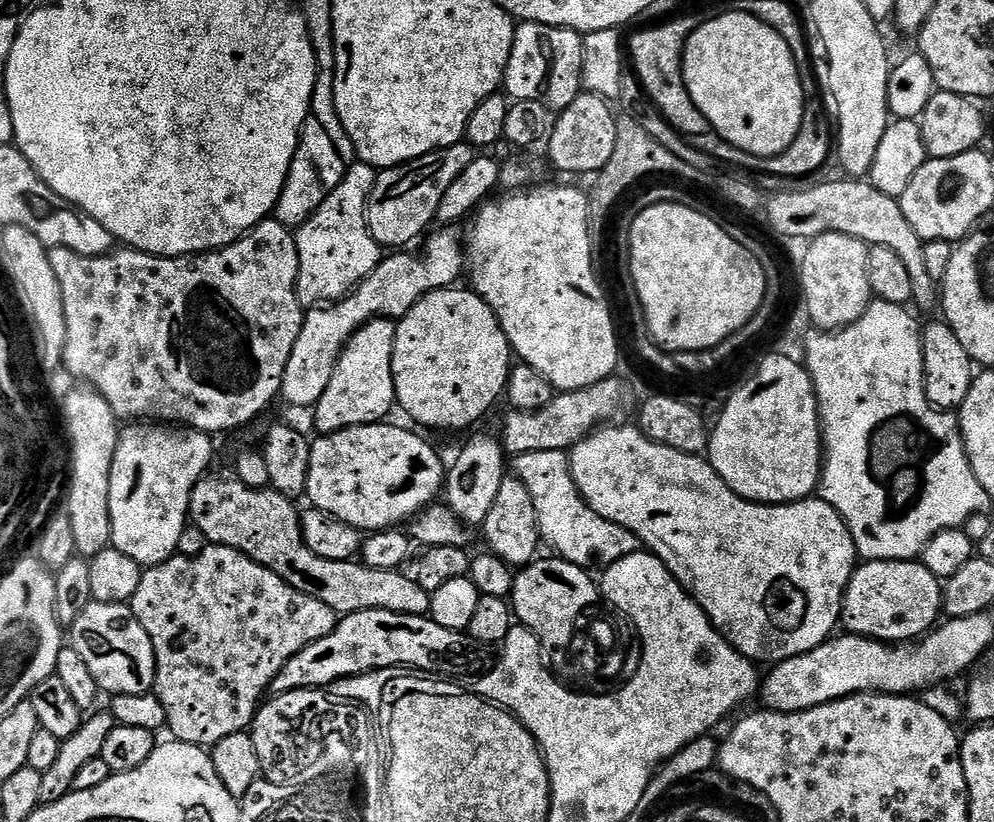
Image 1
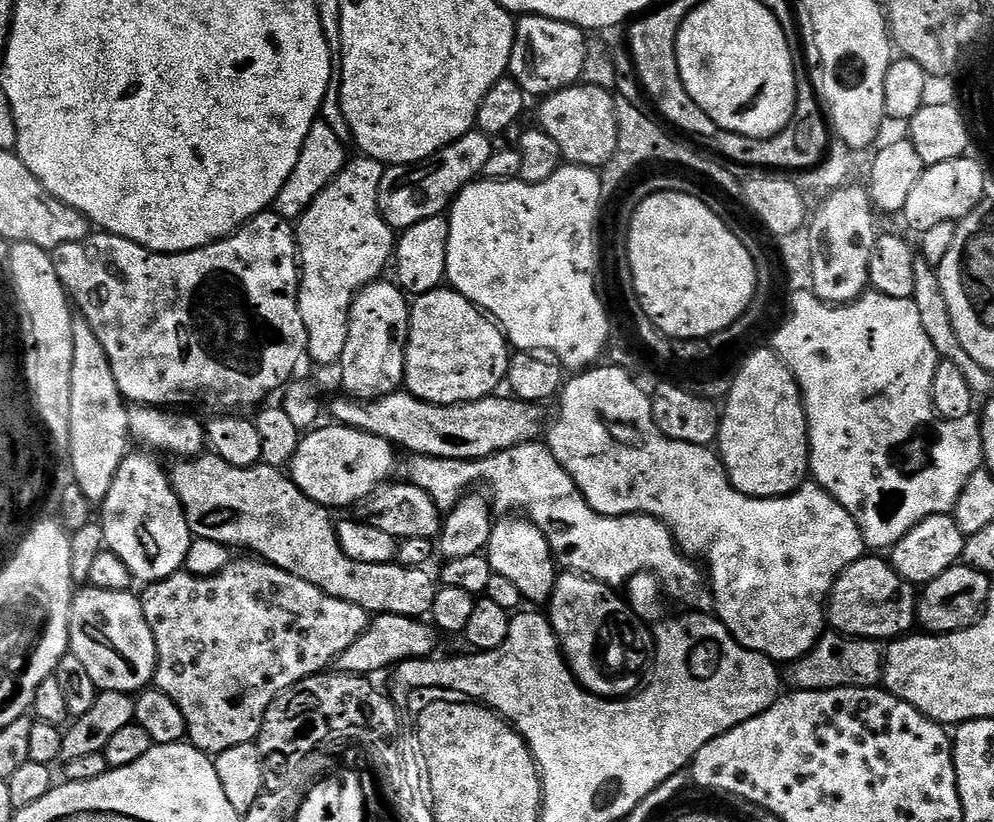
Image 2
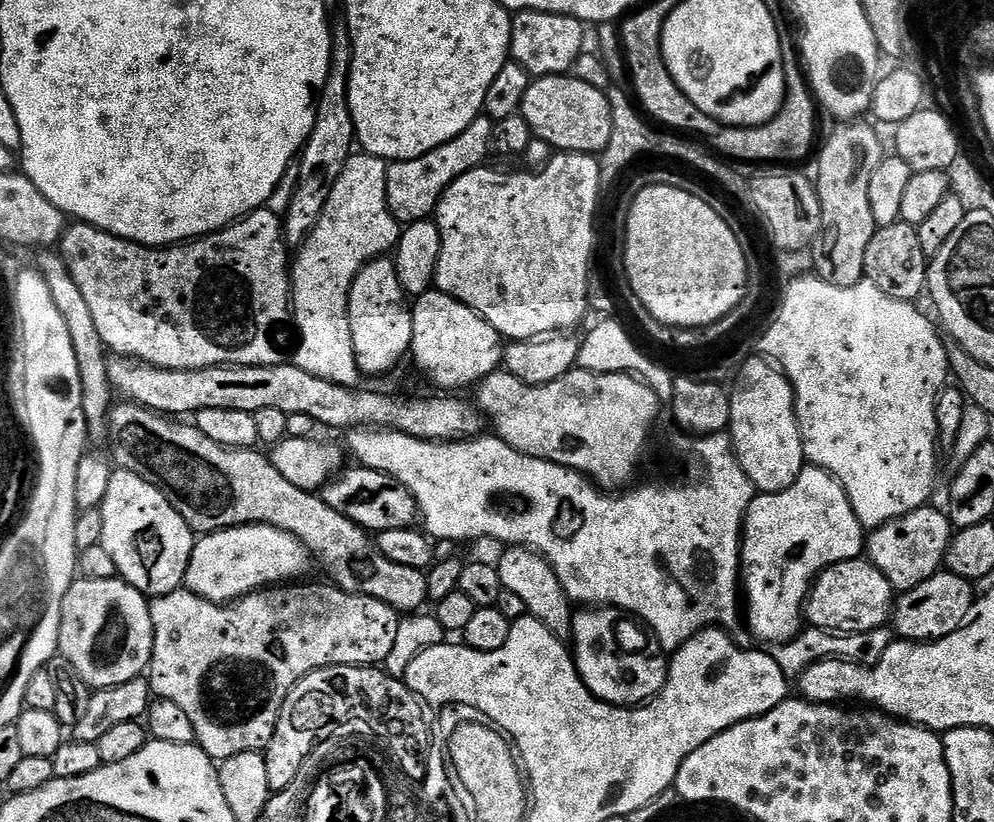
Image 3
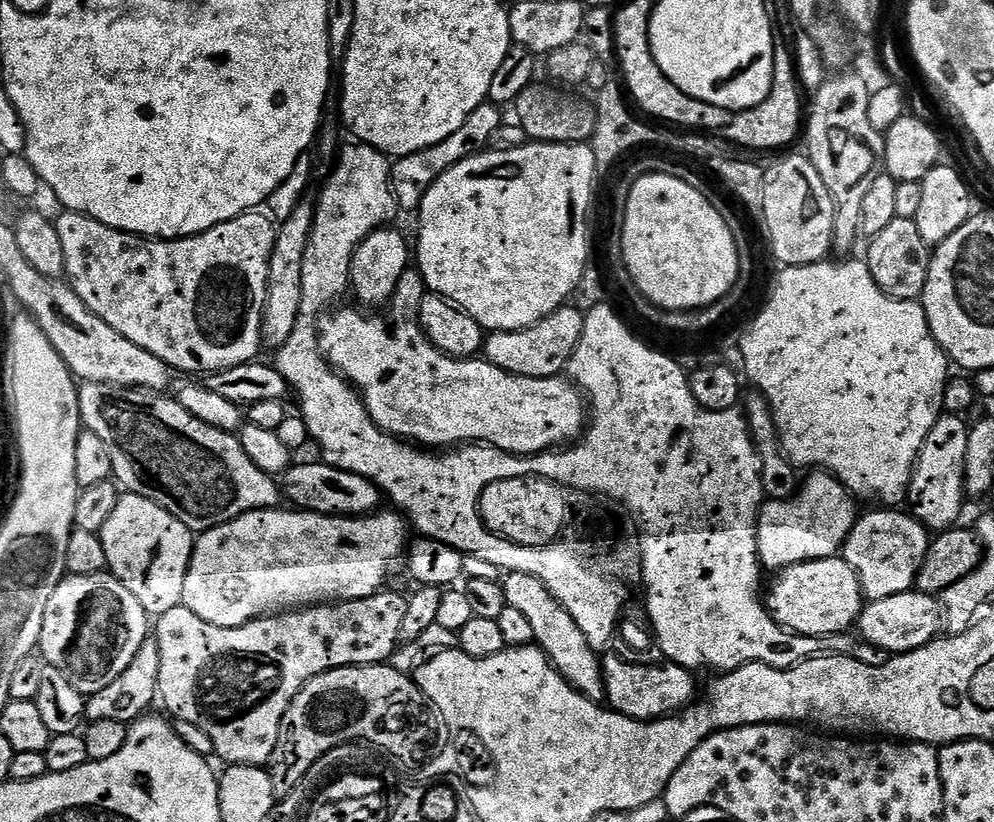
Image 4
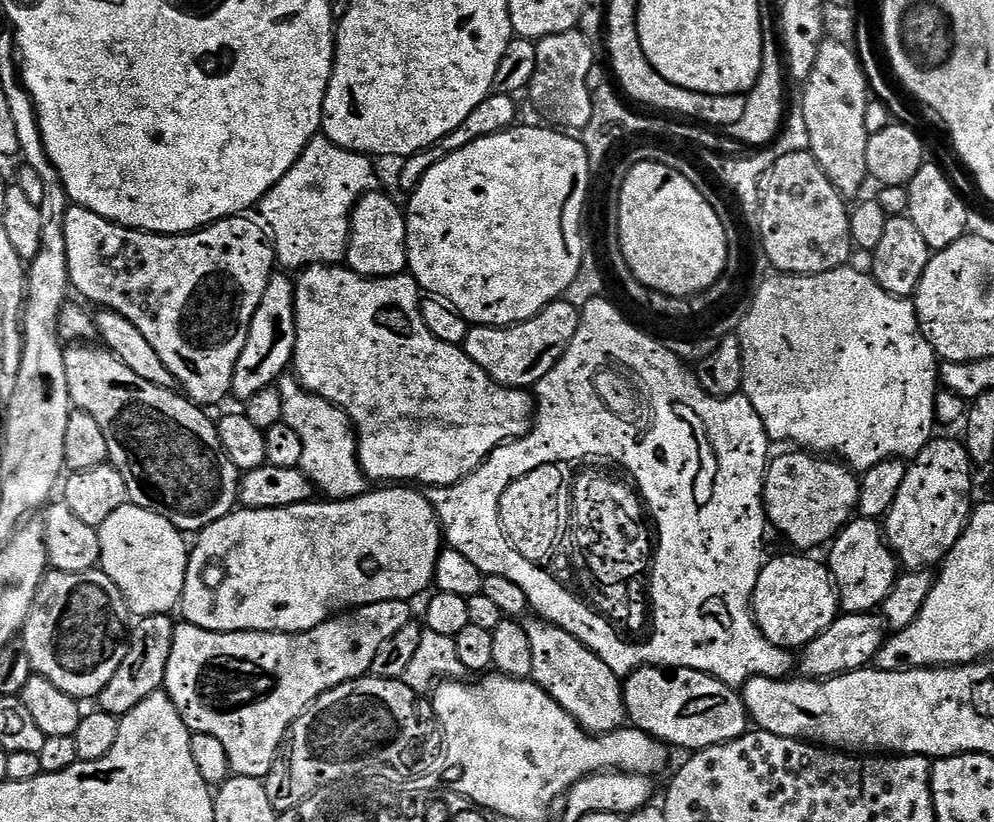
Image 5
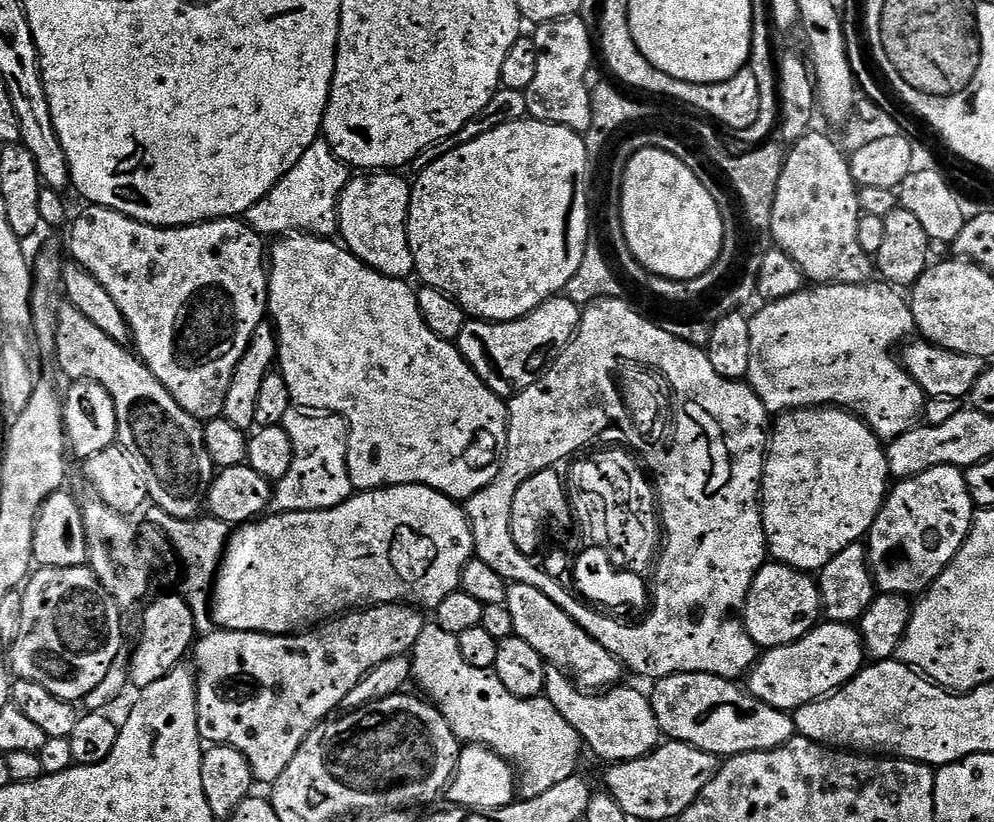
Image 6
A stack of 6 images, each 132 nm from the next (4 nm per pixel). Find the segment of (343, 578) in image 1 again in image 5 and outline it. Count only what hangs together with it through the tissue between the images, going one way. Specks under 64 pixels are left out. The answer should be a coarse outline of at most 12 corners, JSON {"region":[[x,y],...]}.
{"region":[[103,346],[65,347],[73,405],[131,503],[184,534],[232,513],[217,421]]}

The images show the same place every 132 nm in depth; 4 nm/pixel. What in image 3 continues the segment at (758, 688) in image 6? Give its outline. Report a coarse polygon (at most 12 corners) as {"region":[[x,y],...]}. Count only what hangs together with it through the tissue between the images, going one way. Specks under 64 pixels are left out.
{"region":[[941,570],[893,607],[899,639],[940,640],[973,613],[973,583]]}

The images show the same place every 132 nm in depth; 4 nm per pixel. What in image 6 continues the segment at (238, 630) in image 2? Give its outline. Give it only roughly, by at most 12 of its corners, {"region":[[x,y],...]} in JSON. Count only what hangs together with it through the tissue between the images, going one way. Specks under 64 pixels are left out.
{"region":[[349,610],[194,644],[201,741],[275,784],[426,623]]}

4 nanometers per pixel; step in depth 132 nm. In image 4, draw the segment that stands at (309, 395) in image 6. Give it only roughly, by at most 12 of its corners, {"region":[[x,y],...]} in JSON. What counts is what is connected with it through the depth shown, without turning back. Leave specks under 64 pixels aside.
{"region":[[402,274],[385,316],[340,308],[320,352],[384,432],[428,450],[571,445],[563,375],[447,356]]}

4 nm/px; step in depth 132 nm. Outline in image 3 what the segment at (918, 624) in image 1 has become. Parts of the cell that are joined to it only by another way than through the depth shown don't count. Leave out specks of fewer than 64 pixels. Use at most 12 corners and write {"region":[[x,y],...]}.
{"region":[[871,560],[832,564],[804,601],[811,627],[873,632],[894,590]]}

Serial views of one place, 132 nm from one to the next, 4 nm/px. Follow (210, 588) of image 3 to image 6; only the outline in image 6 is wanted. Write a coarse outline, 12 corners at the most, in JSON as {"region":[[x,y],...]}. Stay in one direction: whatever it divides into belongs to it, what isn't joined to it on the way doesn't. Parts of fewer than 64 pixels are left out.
{"region":[[421,484],[276,512],[224,545],[210,611],[287,636],[435,609],[473,559]]}

